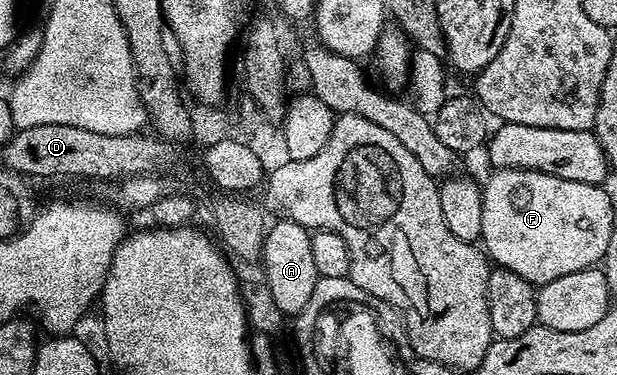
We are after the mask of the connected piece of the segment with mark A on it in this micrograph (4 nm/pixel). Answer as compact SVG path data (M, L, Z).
M276 220L267 227L264 235L264 253L262 267L264 274L262 280L270 288L274 303L284 316L295 316L306 308L313 294L316 277L314 268L314 255L310 252L312 235L302 224L291 220Z

